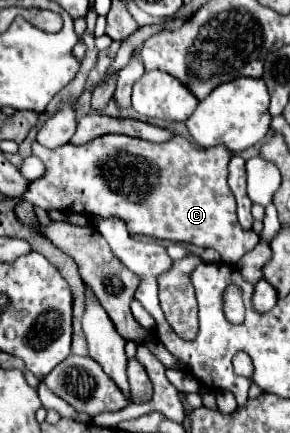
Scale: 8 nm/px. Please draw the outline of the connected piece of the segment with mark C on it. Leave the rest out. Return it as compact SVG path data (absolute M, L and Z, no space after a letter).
M102 135L100 139L94 139L86 145L62 145L62 147L56 147L56 149L48 149L40 143L32 143L32 153L44 163L46 171L42 177L34 179L28 183L28 189L24 193L24 201L32 203L32 205L38 205L46 211L74 211L74 213L86 213L86 215L96 215L96 217L120 217L126 221L126 227L128 227L128 233L130 235L148 235L148 237L154 237L154 239L168 239L168 241L184 241L184 243L192 243L196 247L203 249L210 248L216 250L221 257L221 261L228 264L236 264L244 254L250 249L254 249L260 241L260 237L254 233L254 231L244 231L238 223L238 217L236 217L236 201L232 199L232 191L226 183L226 167L228 167L228 161L230 161L230 153L226 147L210 147L210 149L196 149L190 141L186 141L184 137L176 135L172 137L170 141L164 141L164 143L152 143L152 141L146 141L146 139L134 139L134 137L124 137L124 135Z

